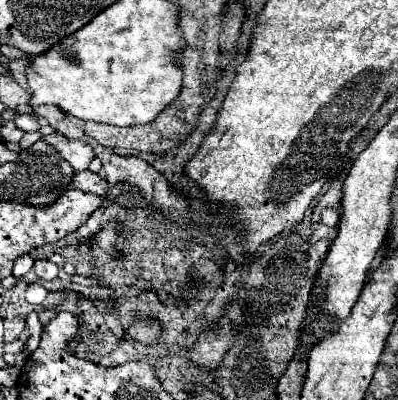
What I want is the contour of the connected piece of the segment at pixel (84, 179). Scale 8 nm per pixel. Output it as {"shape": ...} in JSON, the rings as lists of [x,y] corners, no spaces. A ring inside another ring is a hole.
{"shape":[[[90,170],[76,172],[76,178],[72,180],[72,186],[74,188],[80,188],[84,192],[94,192],[98,196],[106,196],[108,194],[108,188],[110,188],[104,178],[100,178],[98,174],[94,174]]]}

